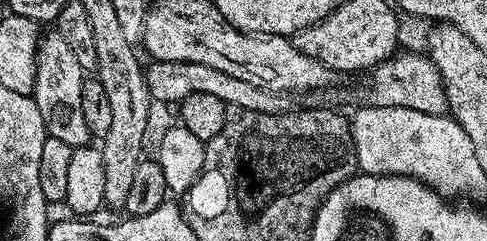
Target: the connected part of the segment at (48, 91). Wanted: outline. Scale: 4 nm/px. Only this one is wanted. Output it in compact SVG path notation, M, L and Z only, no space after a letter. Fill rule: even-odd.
M45 33L40 39L40 51L36 54L36 75L30 97L38 104L38 112L42 112L42 124L48 129L48 137L62 140L62 144L70 144L73 148L87 146L93 141L82 113L82 84L85 77L86 72L82 64L78 64L70 44L66 44L58 33Z

